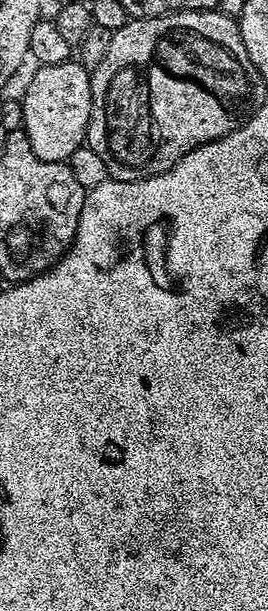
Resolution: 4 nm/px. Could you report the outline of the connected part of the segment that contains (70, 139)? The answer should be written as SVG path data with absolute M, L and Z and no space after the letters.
M55 60L52 65L39 64L36 71L30 77L30 82L26 85L26 94L20 97L22 103L22 124L21 128L25 129L28 139L32 143L32 151L36 151L36 155L40 155L40 159L45 161L66 161L72 155L72 151L76 151L76 147L80 147L86 140L86 128L90 122L90 73L77 60L62 61Z

